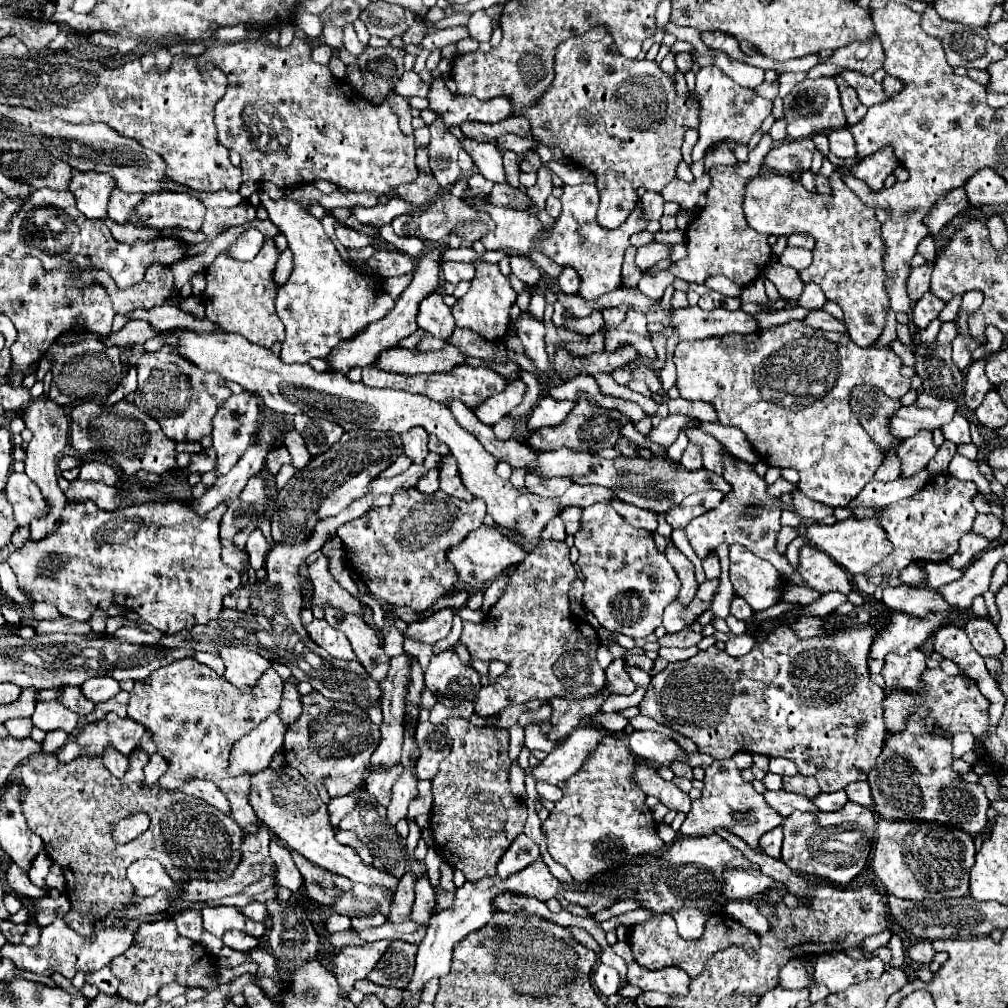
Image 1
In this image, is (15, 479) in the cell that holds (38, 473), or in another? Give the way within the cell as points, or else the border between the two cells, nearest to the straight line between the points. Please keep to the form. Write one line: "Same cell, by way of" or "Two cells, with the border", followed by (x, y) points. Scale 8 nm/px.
Two cells, with the border (25, 473), (42, 491), (45, 501), (51, 506), (51, 512), (46, 517), (35, 519), (29, 526)

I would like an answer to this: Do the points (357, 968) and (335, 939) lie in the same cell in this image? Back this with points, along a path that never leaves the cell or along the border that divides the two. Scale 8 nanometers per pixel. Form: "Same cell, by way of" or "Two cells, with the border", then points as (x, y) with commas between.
Two cells, with the border (335, 952), (341, 951), (341, 949), (346, 946), (359, 946), (364, 945), (365, 943)

